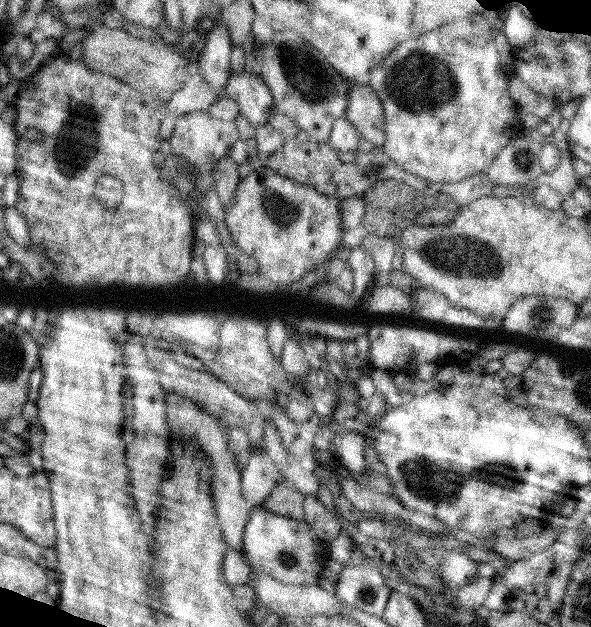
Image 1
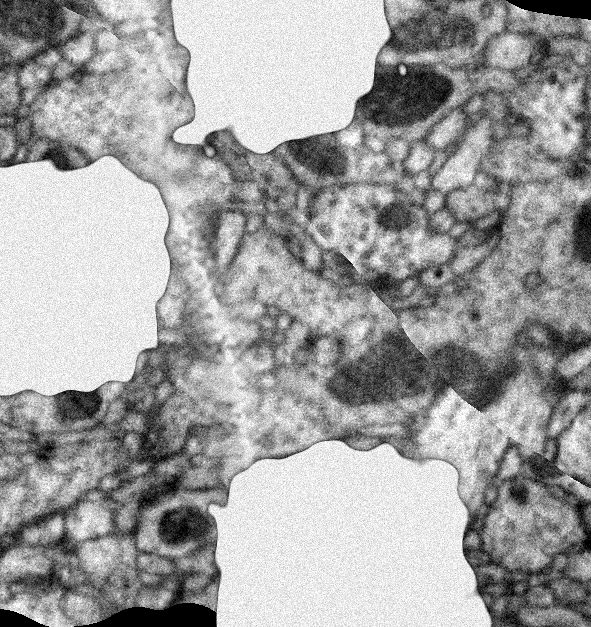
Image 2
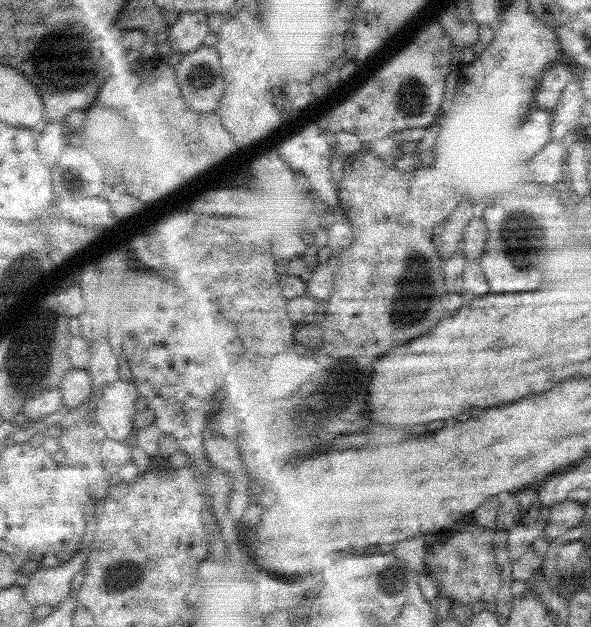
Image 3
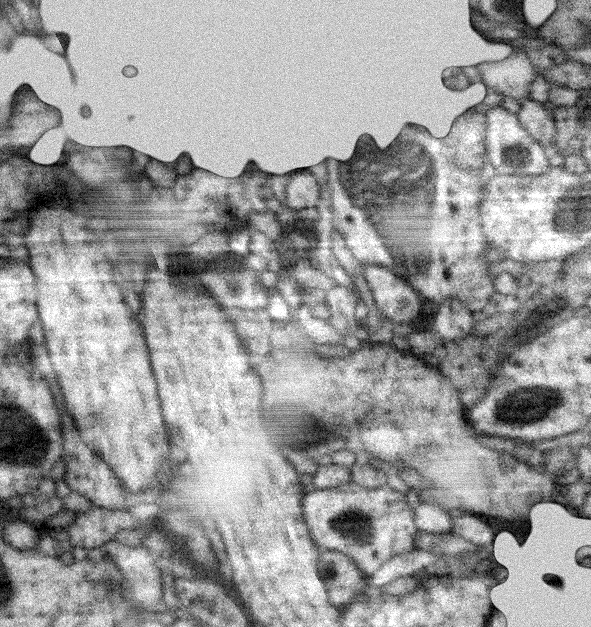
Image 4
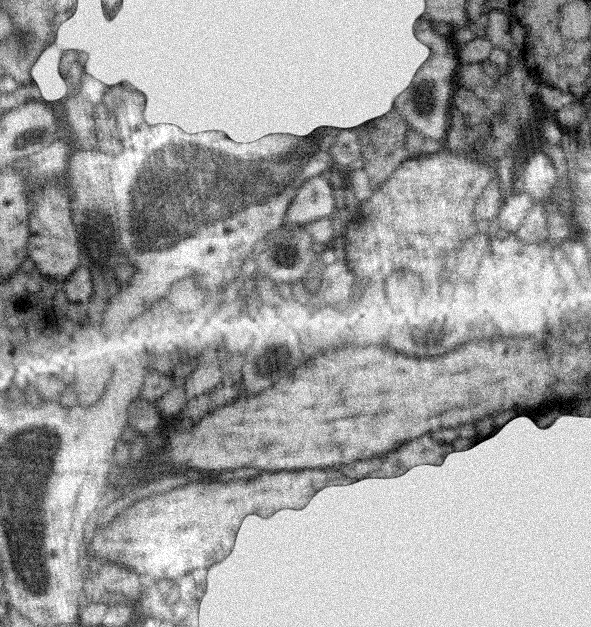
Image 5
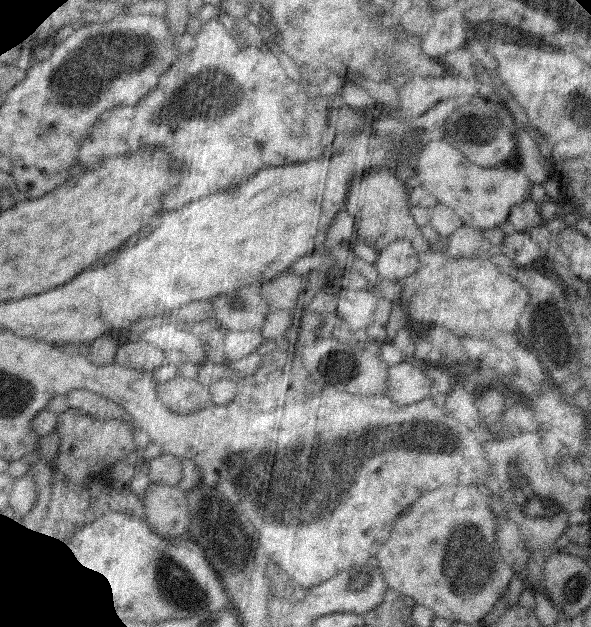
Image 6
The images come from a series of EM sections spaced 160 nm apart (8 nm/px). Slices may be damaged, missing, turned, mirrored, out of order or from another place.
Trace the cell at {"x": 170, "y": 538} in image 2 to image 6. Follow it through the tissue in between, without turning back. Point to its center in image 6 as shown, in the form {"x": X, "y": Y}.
{"x": 480, "y": 198}

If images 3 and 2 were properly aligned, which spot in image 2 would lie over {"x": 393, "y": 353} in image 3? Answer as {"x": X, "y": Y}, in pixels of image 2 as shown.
{"x": 319, "y": 426}

